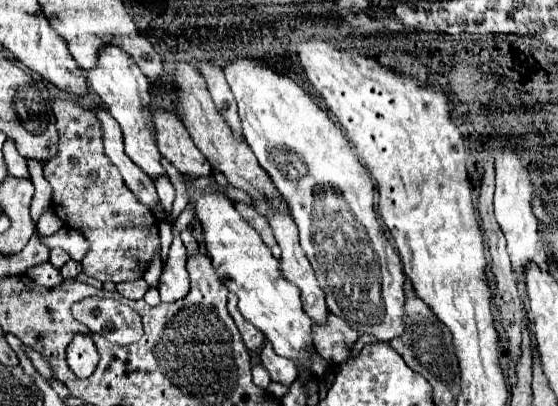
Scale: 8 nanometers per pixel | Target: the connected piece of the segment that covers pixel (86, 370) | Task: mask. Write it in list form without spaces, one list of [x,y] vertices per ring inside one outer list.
[[[87,335],[73,337],[73,341],[67,347],[67,363],[71,371],[79,379],[87,379],[95,371],[97,361],[99,361],[99,353],[93,345],[93,339]]]

